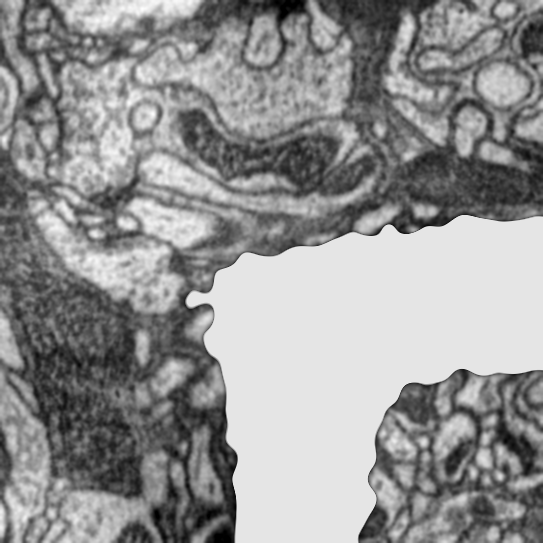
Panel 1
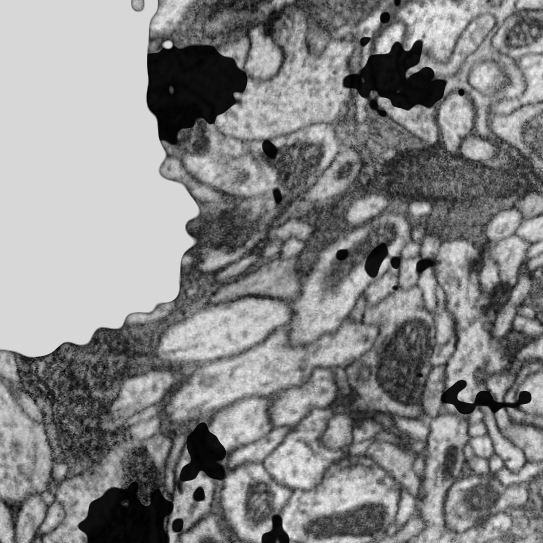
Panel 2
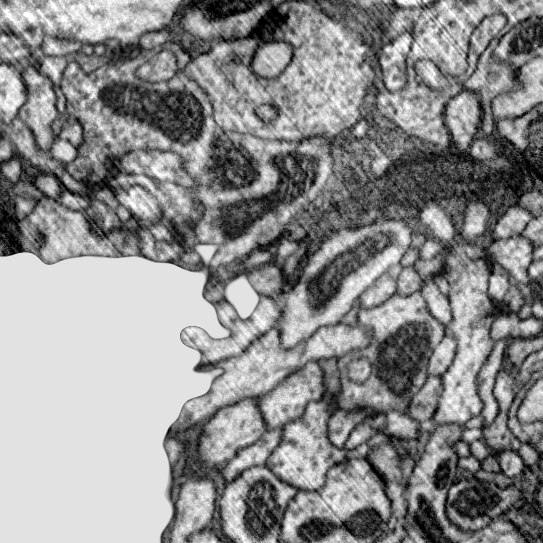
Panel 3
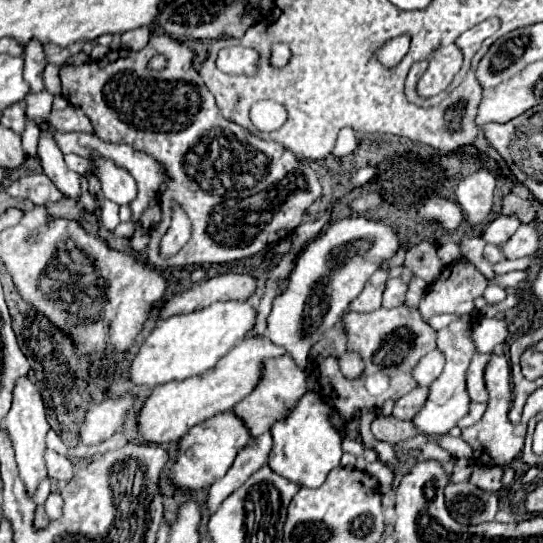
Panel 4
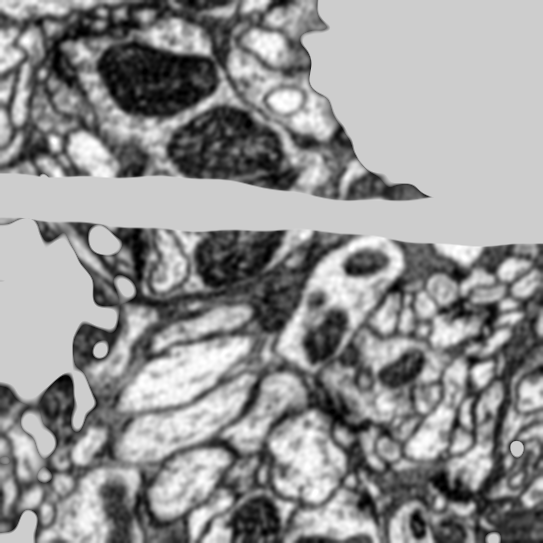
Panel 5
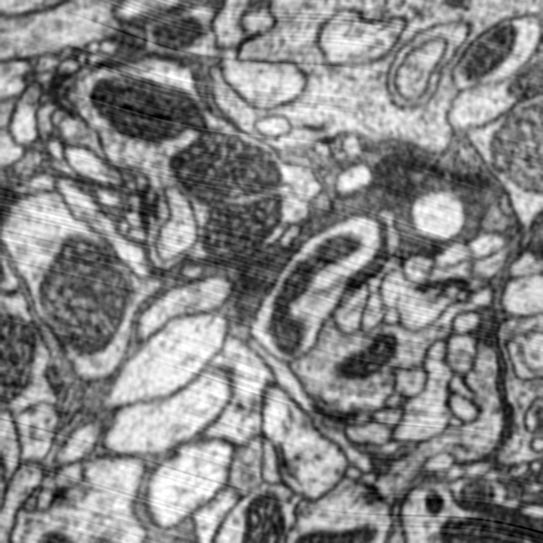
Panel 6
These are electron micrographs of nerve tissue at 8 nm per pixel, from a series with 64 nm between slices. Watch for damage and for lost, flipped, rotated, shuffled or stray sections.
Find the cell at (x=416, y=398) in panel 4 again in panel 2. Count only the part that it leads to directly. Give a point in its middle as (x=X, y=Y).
(x=432, y=400)

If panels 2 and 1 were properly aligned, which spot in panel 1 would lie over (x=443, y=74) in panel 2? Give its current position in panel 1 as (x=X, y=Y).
(x=452, y=78)

